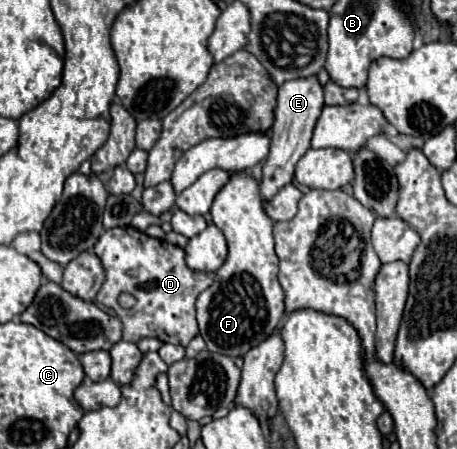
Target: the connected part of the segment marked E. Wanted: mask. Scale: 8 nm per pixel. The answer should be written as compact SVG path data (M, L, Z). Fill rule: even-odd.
M316 77L308 79L294 79L286 81L278 89L278 105L274 111L274 125L272 125L272 143L270 143L270 155L264 163L264 179L262 179L262 199L274 197L284 185L288 185L294 177L294 167L298 159L310 149L310 139L314 131L314 123L318 121L318 115L322 113L324 97L322 97L322 85Z

